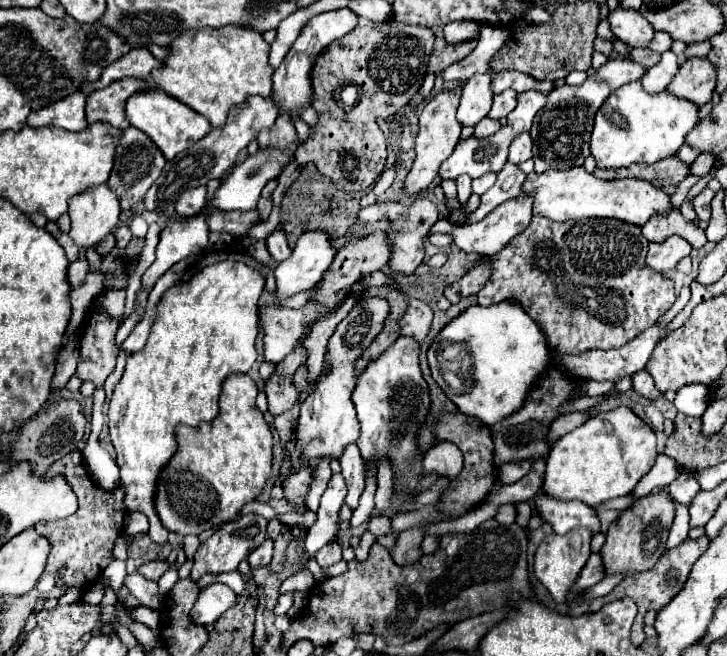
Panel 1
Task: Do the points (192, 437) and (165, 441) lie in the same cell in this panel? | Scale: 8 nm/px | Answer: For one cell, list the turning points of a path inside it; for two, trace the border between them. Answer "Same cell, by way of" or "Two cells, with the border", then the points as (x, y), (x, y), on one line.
Two cells, with the border (162, 469), (165, 463), (168, 463), (176, 453), (175, 431), (179, 425), (198, 427), (201, 423), (208, 423), (213, 419)

